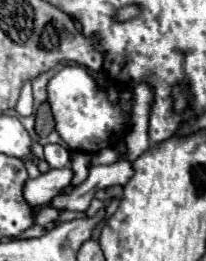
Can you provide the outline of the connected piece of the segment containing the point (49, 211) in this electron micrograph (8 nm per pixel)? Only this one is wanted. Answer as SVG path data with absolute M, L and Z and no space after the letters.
M42 207L38 213L36 213L36 223L38 225L44 225L46 229L52 229L54 227L54 221L58 217L58 209L52 209L52 207Z

